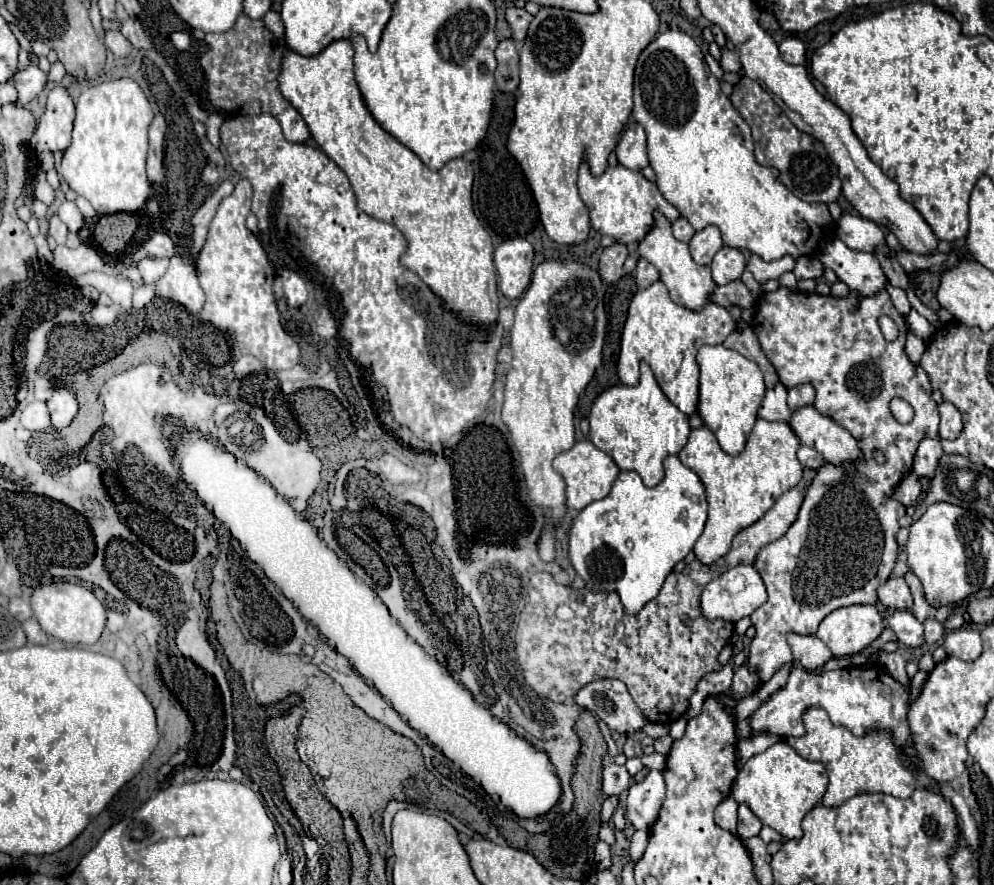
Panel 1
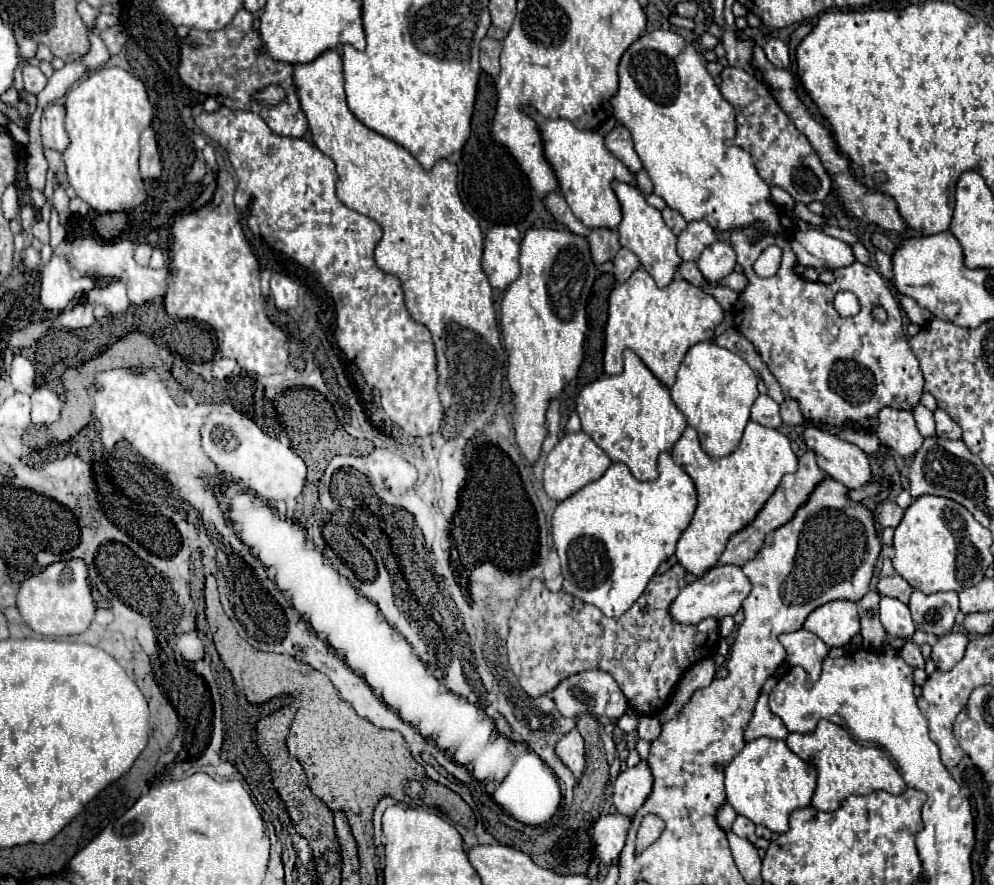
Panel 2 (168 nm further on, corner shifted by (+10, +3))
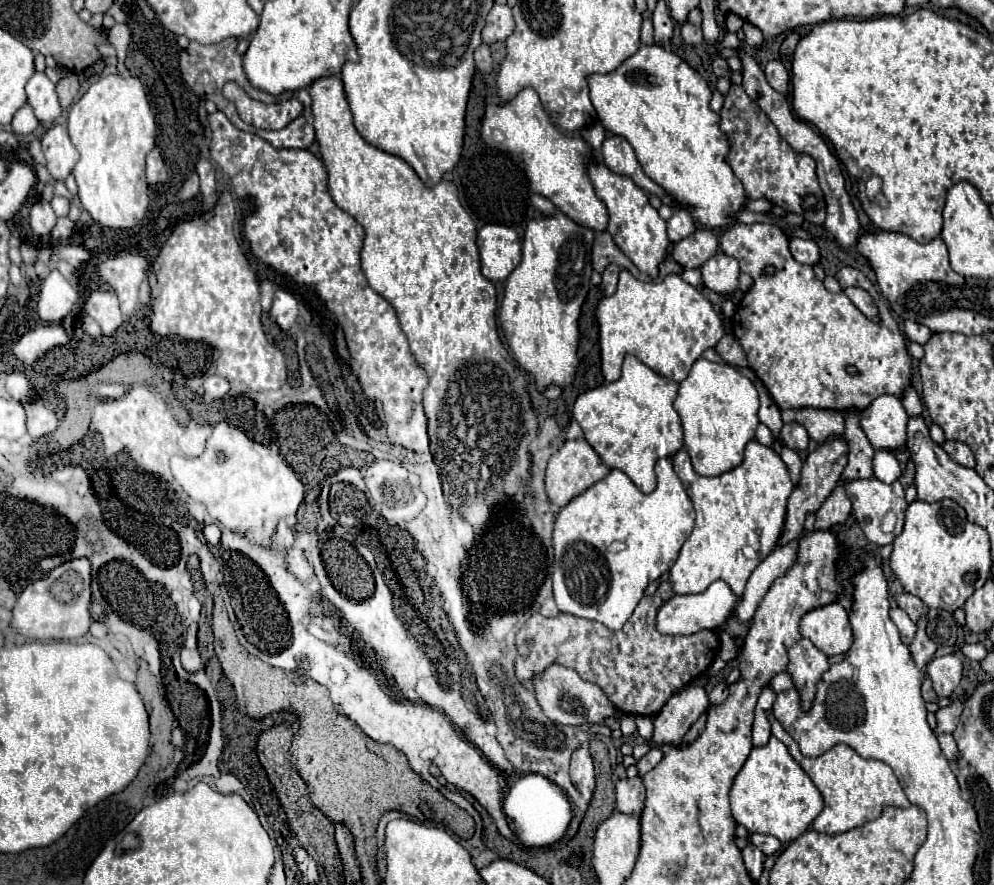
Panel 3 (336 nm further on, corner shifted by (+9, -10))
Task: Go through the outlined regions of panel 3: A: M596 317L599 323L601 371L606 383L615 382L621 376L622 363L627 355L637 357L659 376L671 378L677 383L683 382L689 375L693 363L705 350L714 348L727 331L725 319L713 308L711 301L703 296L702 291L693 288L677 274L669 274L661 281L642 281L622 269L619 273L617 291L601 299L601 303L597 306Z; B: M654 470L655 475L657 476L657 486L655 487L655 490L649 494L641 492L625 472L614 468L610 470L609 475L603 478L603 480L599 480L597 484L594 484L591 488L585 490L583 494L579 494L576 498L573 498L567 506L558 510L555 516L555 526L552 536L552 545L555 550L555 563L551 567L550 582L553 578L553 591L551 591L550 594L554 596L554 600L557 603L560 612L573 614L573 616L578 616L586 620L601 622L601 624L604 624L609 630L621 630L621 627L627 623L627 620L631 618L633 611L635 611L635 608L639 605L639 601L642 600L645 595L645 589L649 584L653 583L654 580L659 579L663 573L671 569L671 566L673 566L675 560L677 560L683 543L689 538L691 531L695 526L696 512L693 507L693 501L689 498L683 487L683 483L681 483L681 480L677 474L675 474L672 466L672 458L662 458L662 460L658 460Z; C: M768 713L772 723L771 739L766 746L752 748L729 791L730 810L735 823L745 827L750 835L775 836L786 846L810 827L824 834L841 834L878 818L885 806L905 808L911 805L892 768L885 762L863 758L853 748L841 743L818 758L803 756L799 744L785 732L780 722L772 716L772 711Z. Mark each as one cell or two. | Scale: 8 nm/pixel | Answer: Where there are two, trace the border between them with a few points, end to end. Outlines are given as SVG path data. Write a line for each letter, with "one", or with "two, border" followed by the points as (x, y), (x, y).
A: one
B: one
C: two, border (771, 735), (788, 749), (794, 761), (822, 796), (823, 807), (814, 818), (812, 826)

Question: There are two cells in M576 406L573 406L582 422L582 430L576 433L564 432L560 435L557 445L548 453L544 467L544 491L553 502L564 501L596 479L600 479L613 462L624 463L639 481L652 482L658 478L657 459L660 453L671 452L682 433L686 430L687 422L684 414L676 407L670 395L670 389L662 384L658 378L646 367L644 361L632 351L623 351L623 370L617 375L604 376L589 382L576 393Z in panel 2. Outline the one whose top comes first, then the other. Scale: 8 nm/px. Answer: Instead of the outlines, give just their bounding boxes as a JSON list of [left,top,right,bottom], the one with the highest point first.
[[573,351,687,481],[541,431,612,503]]

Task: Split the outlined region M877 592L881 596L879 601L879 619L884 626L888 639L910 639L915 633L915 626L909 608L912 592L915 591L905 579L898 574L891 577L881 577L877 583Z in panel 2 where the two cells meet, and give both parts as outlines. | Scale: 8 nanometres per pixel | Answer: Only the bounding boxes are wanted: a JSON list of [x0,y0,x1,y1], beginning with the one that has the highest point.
[[877,574,915,604],[879,596,915,639]]

